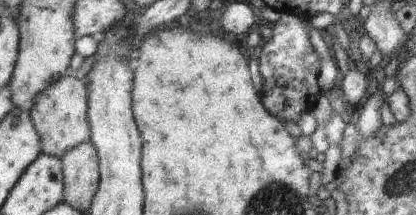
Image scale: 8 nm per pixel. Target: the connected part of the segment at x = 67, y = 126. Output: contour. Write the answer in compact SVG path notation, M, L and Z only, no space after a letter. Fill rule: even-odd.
M63 77L53 83L40 97L30 113L33 126L40 135L42 154L62 159L68 152L82 144L92 143L89 124L88 87L85 81L75 77Z

